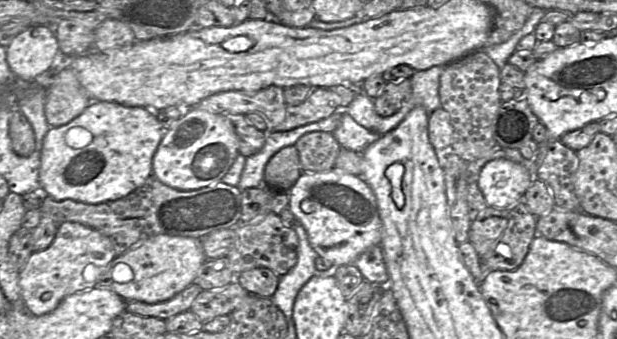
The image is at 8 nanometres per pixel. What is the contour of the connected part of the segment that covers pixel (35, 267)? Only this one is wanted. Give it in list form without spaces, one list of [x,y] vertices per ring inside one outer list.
[[[64,222],[58,226],[51,245],[33,252],[19,272],[21,296],[27,312],[41,316],[52,312],[67,296],[97,286],[100,277],[108,270],[116,252],[111,240],[99,231],[78,222]]]

